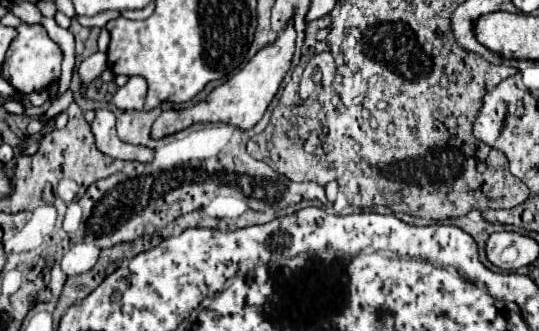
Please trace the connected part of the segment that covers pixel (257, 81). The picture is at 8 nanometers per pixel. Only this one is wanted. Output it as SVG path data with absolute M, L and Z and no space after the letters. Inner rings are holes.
M290 22L288 28L284 32L280 32L280 36L274 44L262 48L238 74L234 74L230 80L226 80L218 88L214 88L206 100L194 104L192 108L162 112L156 118L156 122L152 124L152 138L160 140L164 136L180 132L198 122L222 122L222 124L236 126L240 130L250 130L264 116L270 100L276 96L276 92L280 88L284 74L290 68L290 60L294 54L294 38L296 38L296 32Z

